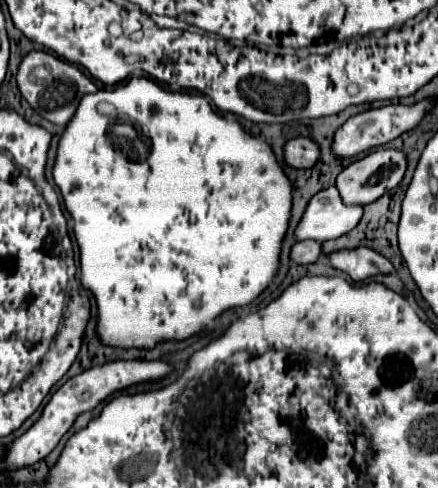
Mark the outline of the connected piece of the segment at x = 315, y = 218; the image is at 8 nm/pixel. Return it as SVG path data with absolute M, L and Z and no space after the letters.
M328 187L310 199L294 231L294 237L296 241L336 239L354 229L360 217L362 217L360 205L344 205L336 187Z

